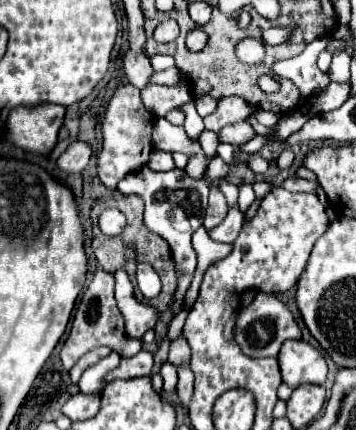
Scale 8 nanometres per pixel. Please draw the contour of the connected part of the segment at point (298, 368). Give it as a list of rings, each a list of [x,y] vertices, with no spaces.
[[[286,341],[278,355],[284,383],[292,389],[312,383],[324,385],[328,367],[322,353],[306,341]]]

